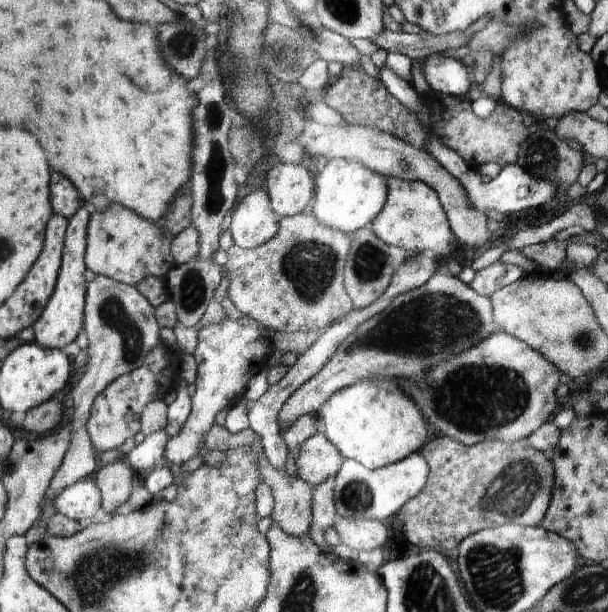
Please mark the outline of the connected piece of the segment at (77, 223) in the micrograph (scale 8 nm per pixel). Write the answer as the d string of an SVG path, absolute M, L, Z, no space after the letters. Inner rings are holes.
M88 205L79 207L66 228L57 285L45 305L42 315L33 325L36 343L45 348L62 349L64 345L72 343L85 326L84 293L87 293L87 289L86 279L82 275L86 269L86 225L88 225L91 213L92 208Z

